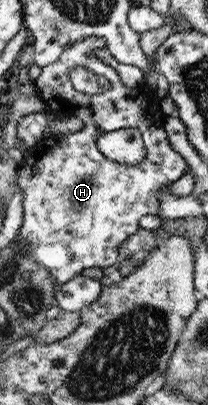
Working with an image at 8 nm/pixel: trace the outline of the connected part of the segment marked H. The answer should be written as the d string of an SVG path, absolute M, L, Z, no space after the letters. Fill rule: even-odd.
M96 36L87 37L85 40L77 42L77 44L71 46L69 50L65 50L65 53L60 57L60 60L55 61L55 63L47 65L45 68L43 68L39 78L34 83L37 95L39 98L41 98L45 105L49 107L50 113L61 113L63 117L77 117L83 120L83 123L85 123L83 131L79 130L69 134L55 134L52 135L48 140L38 142L35 147L33 147L32 151L24 156L22 161L19 163L19 171L17 171L16 186L19 186L20 191L22 191L21 203L24 219L23 223L18 229L18 235L20 235L18 237L18 241L20 241L18 247L22 249L22 253L26 253L28 257L33 257L34 261L37 261L43 269L47 269L49 273L52 273L52 276L54 277L54 285L56 285L54 297L56 297L57 290L59 290L64 283L68 283L69 280L73 280L74 277L81 275L82 271L91 269L91 267L111 267L111 265L115 263L117 255L119 255L119 247L121 247L123 241L125 241L131 234L134 234L139 229L139 218L143 217L143 215L158 215L159 204L158 199L156 198L158 189L167 187L169 184L173 184L173 182L179 180L179 178L181 178L183 175L190 172L188 162L183 155L177 153L176 150L172 148L166 131L164 130L163 125L167 117L161 112L160 109L160 102L162 101L163 97L158 96L156 87L147 84L140 86L139 88L127 88L122 83L117 71L115 71L113 67L109 67L109 65L103 64L101 60L97 60L97 58L95 58L95 49L103 49L103 47L106 45L107 42L103 38ZM73 66L83 66L83 68L89 70L89 72L100 74L108 79L108 81L111 83L111 87L106 93L98 95L81 94L79 91L75 91L73 83L70 81L69 77L69 68ZM125 128L138 129L141 132L142 140L144 141L144 146L147 150L145 159L143 159L143 161L137 165L125 165L124 163L117 163L112 159L107 159L97 147L97 141L101 135L104 133L109 133L110 131Z

